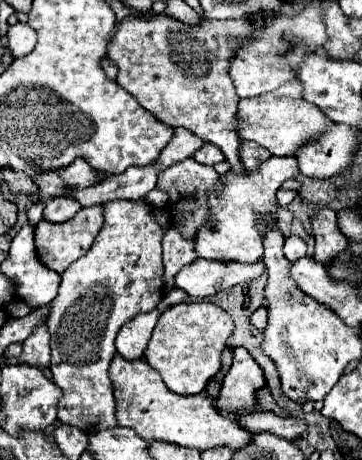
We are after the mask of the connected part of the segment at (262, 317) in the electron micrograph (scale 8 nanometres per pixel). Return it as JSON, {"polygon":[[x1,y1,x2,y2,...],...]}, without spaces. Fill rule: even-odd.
{"polygon":[[258,307,252,313,252,325,258,329,266,329,266,325,268,325,268,309,266,307]]}

